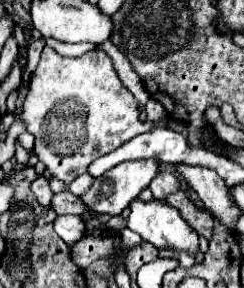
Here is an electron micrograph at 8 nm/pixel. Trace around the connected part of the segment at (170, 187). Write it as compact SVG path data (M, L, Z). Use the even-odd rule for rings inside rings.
M157 173L153 181L149 183L149 189L155 199L167 199L167 195L175 193L179 189L179 177L175 173Z

